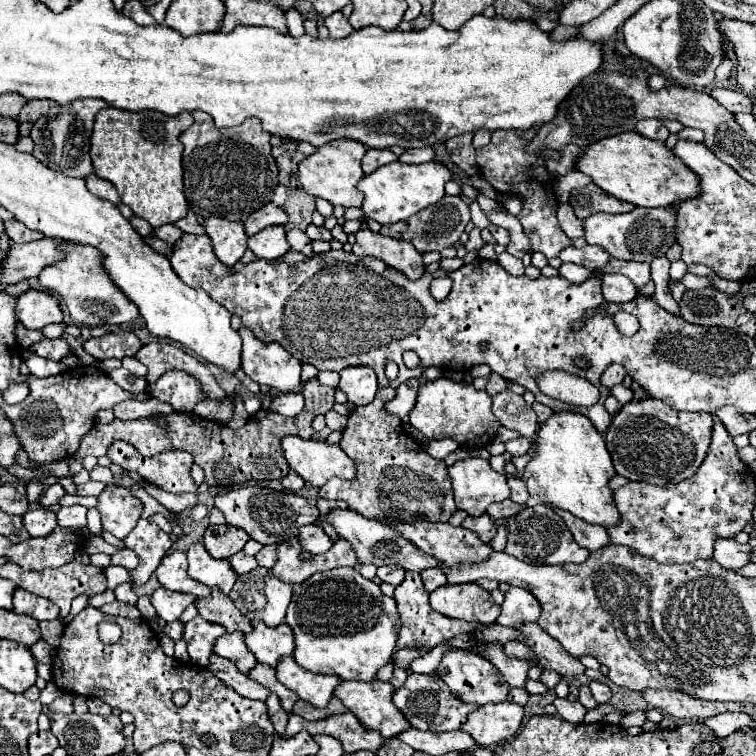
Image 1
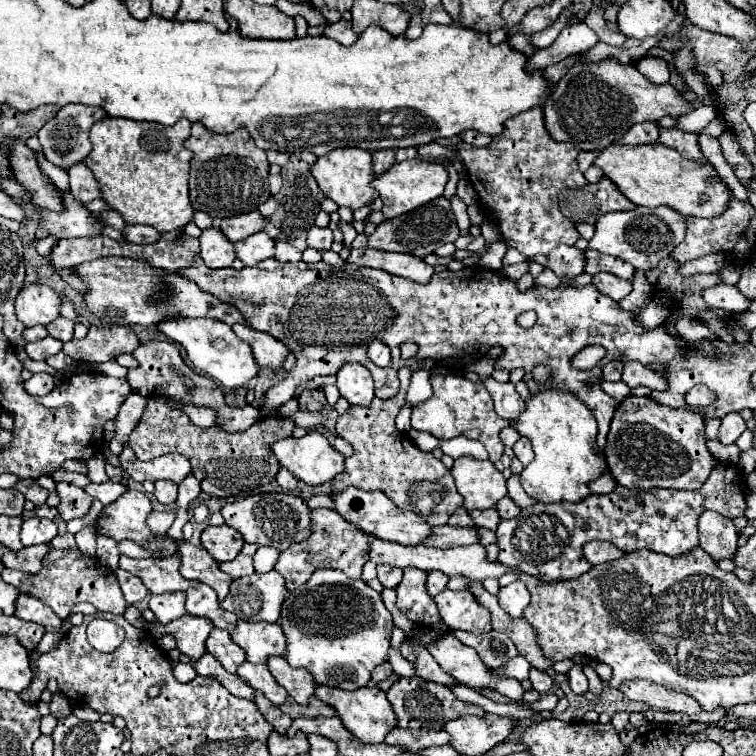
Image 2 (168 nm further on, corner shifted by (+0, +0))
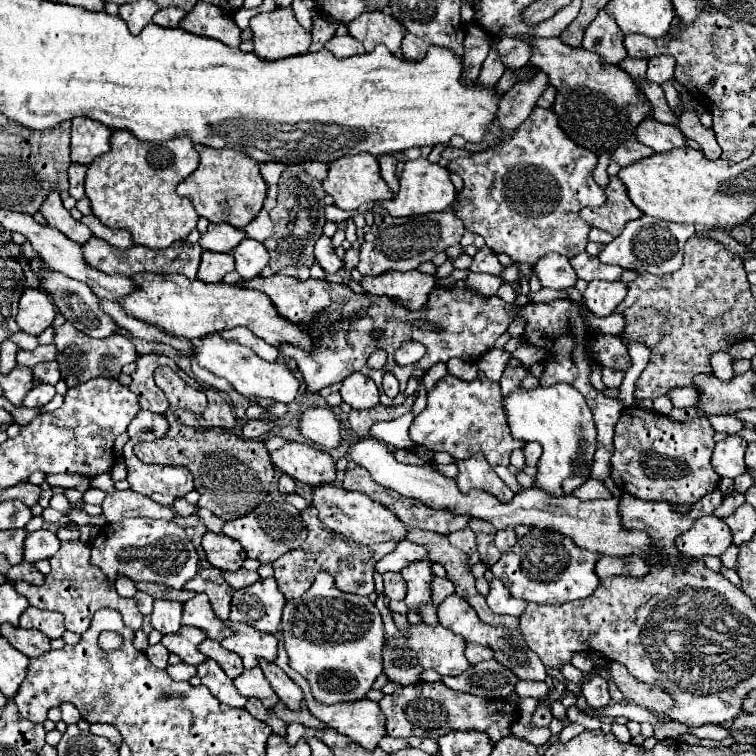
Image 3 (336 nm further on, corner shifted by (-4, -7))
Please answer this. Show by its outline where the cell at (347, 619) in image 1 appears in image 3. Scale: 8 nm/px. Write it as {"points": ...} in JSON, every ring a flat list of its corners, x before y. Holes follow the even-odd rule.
{"points":[[326,572,316,576,312,588,300,600,286,602,280,630,284,634,290,668,310,682,318,702,336,704,362,700,374,680,382,674,384,624,380,610,370,598,340,592]]}

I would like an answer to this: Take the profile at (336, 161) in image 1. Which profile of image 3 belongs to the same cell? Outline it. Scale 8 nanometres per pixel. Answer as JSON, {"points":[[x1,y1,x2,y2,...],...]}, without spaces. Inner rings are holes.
{"points":[[358,154,358,156,344,156,330,164,328,176,322,182,326,194,334,198,334,204,342,210,358,210,366,202,378,202,392,198,388,184,382,180,378,172,378,160,372,154]]}

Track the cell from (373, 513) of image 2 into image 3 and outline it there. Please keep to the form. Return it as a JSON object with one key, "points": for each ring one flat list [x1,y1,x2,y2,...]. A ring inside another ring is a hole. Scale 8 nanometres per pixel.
{"points":[[322,484,314,488,314,496,312,496,312,506,318,510,320,520,334,532,342,534,344,538,358,542,358,544,380,544,380,542,388,542,388,540,404,540,404,532,408,532,406,524,388,508,384,508,382,504,376,504,376,500,372,500,370,496,364,496,360,492,348,492,344,488,338,488,334,484]]}

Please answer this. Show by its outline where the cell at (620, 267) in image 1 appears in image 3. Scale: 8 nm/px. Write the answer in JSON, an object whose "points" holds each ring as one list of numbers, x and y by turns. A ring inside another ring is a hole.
{"points":[[586,252,578,254,576,258,570,260,570,264,574,266,578,278,590,282,590,280,620,280,622,270,616,266,608,266,608,264,600,264,596,256,590,256]]}

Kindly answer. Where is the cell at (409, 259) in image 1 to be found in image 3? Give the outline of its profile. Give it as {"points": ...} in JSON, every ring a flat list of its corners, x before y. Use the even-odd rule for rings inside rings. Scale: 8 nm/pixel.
{"points":[[408,270,408,272,384,272,384,276,362,276,362,288,374,296,390,296,400,300,406,308,418,310,426,304,432,286,436,286,438,278]]}

